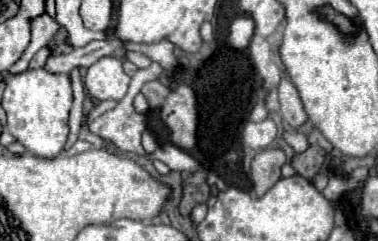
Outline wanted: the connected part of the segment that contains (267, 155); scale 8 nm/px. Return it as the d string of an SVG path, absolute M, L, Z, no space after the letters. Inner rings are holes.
M278 148L262 150L252 160L252 184L258 196L264 196L282 176L280 168L286 164L286 154Z

